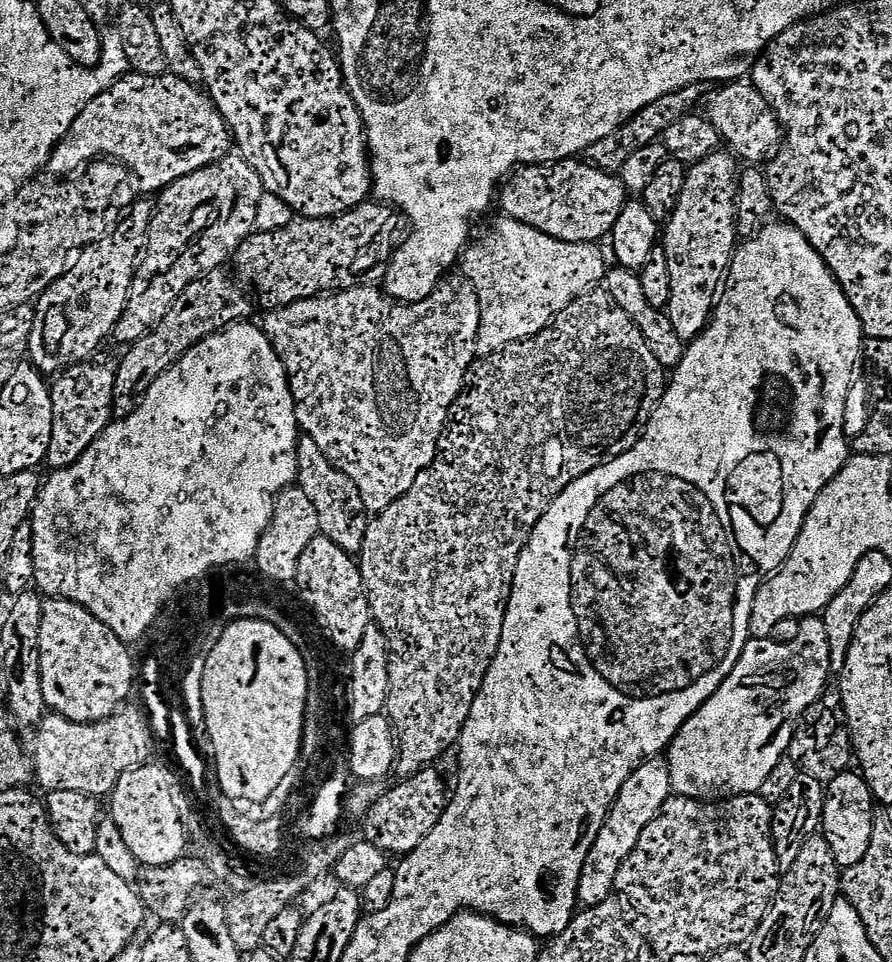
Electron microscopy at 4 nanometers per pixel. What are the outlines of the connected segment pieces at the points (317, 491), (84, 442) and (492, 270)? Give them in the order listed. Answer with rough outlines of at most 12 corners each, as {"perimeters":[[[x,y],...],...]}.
{"perimeters":[[[301,435],[298,484],[320,535],[359,554],[370,513],[358,486]],[[101,358],[51,381],[46,461],[69,468],[114,419],[118,368]],[[500,218],[462,257],[477,357],[549,328],[606,275],[601,245]]]}

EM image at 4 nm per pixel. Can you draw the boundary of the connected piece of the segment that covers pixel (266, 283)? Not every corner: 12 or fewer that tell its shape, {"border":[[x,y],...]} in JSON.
{"border":[[369,202],[249,236],[272,310],[379,285],[406,220]]}

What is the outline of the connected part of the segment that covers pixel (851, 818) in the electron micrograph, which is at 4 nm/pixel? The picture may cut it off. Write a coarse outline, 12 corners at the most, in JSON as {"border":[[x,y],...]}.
{"border":[[859,771],[827,781],[822,835],[840,869],[870,850],[872,791]]}

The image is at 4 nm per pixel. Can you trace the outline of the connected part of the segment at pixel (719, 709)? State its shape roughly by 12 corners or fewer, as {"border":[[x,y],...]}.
{"border":[[819,615],[738,658],[666,749],[675,795],[759,793],[829,687]]}

